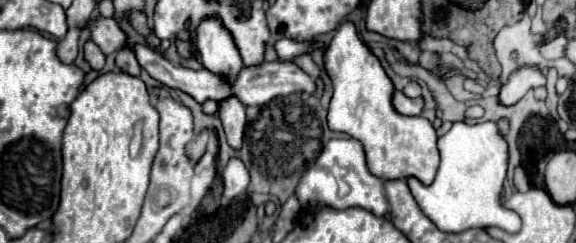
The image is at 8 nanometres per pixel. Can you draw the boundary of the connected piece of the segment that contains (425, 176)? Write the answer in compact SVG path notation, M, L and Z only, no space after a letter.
M343 21L323 55L325 73L331 79L333 95L327 109L327 125L331 131L347 133L361 141L369 171L381 179L417 177L421 183L431 183L439 167L437 133L425 117L407 117L393 107L393 81L381 67L379 59L361 41L351 21Z

